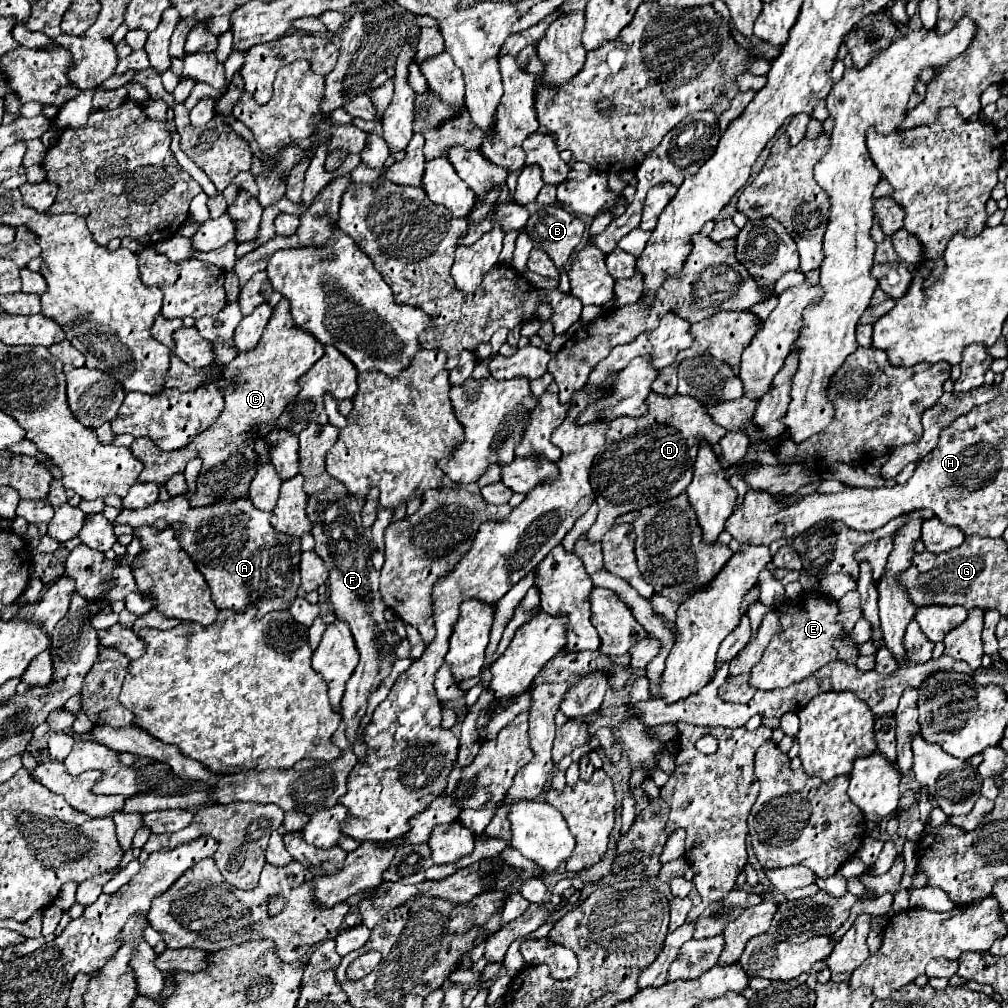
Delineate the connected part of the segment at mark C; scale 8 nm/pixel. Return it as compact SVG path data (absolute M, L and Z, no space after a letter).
M281 299L273 309L273 317L265 329L265 335L261 337L259 347L247 353L237 353L237 357L225 367L225 381L235 385L225 391L225 409L213 423L213 427L205 429L181 451L171 453L161 451L149 439L135 439L131 443L131 453L145 465L137 481L157 485L167 483L175 473L183 473L185 465L191 459L199 457L203 461L203 467L197 479L197 491L189 495L191 507L207 507L225 499L247 497L253 475L259 467L259 457L253 447L255 435L265 437L275 427L279 415L299 393L299 377L307 373L321 355L323 345L317 343L317 339L313 339L311 335L305 335L305 331L297 331L297 327L293 327L293 319L289 319L289 301Z

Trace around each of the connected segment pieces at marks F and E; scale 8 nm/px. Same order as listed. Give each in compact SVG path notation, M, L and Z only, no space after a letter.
M313 493L307 499L307 517L313 523L311 535L315 537L315 551L331 567L329 597L331 597L333 609L337 613L337 619L349 623L349 629L355 637L355 645L361 655L353 677L347 681L345 697L341 701L341 717L349 725L347 727L349 741L357 739L355 731L359 727L361 717L367 711L367 697L391 673L391 667L397 659L395 647L401 643L397 633L387 631L387 621L383 619L383 613L387 609L385 603L381 599L371 599L379 591L379 571L371 563L373 545L367 539L367 535L363 535L363 523L361 523L363 505L365 505L365 499L355 495L329 499L327 495Z
M809 591L801 593L795 599L785 599L775 609L775 613L779 615L781 631L769 641L761 661L751 671L749 683L755 689L789 687L833 661L845 661L849 665L855 665L859 657L859 645L839 625L839 605L835 599L825 599L817 591Z

